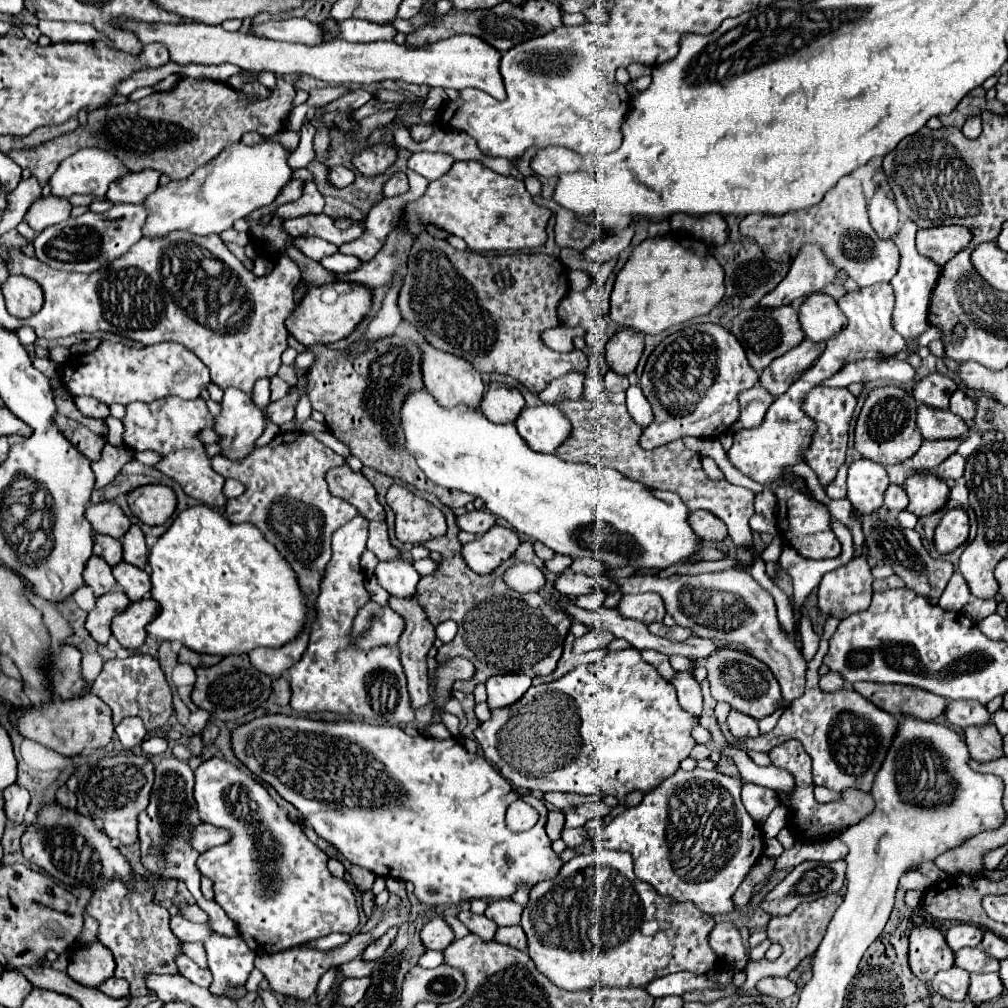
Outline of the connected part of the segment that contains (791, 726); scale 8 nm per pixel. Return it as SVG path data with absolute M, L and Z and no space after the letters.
M829 616L823 626L823 636L817 654L813 660L807 662L807 682L803 696L795 698L781 714L777 726L757 738L743 740L751 750L769 754L771 748L779 746L781 740L799 740L809 756L813 758L813 780L817 786L831 788L835 792L843 792L847 788L857 788L863 792L871 792L871 784L875 778L875 772L879 772L887 750L893 744L895 728L899 728L899 720L885 710L877 708L869 700L865 700L861 694L853 692L851 688L841 688L835 692L821 692L819 688L819 666L827 654L829 638L835 634L839 626L839 618Z

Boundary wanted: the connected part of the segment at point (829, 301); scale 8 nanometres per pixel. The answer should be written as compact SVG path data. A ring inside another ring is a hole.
M811 294L799 308L799 322L809 340L823 342L835 338L845 326L847 318L839 312L833 296Z

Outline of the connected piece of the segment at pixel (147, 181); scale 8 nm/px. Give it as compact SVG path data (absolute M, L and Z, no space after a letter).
M129 172L127 176L111 182L107 198L111 202L127 202L127 204L141 204L151 192L159 186L161 172Z

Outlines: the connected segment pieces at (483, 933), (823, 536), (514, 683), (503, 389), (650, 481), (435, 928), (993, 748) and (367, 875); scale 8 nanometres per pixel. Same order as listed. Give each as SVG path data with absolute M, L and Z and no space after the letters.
M459 912L457 918L459 918L471 932L475 932L481 940L493 940L495 930L497 930L497 924L495 924L493 920L489 920L487 916L479 916L479 914L473 914L473 912Z
M789 484L779 486L775 490L777 502L779 502L779 514L777 514L777 526L779 534L783 536L785 544L789 544L793 550L797 550L803 558L811 560L823 560L823 558L837 558L841 554L841 544L833 530L829 528L829 510L811 498L809 492L799 492L791 488Z
M523 674L491 676L487 680L487 704L491 710L515 704L531 686L531 678Z
M501 382L487 384L481 400L481 412L495 424L515 422L519 412L525 408L525 400L517 388Z
M579 398L579 400L561 400L555 406L571 422L569 438L557 448L559 458L567 462L585 462L591 466L609 466L621 472L623 476L641 482L647 488L675 492L681 496L681 500L691 512L707 510L715 514L719 520L723 520L729 528L735 546L745 550L753 548L749 518L755 514L753 510L755 494L747 488L733 486L727 480L721 482L709 480L701 468L701 456L689 450L683 444L683 440L669 442L655 450L643 450L639 446L639 436L643 434L643 428L639 428L639 424L631 420L625 404L599 404Z
M437 916L423 926L421 940L427 950L445 950L455 940L455 934L449 924L441 916Z
M995 724L967 728L965 730L965 742L967 742L971 758L975 758L975 760L987 762L987 760L997 760L1003 756L1001 734L997 732Z
M341 860L341 862L345 866L345 870L351 874L351 878L355 882L355 886L359 888L359 892L365 892L365 890L369 890L373 886L373 882L375 882L375 874L373 872L367 872L365 868L359 868L359 866L351 864L349 860Z

